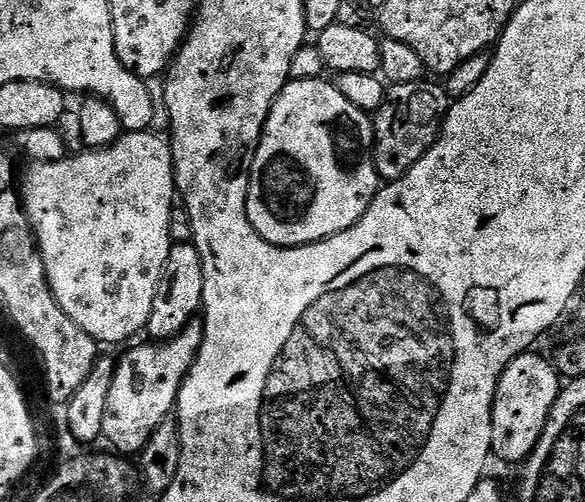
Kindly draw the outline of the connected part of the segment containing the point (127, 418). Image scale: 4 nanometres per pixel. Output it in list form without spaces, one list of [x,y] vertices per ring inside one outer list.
[[[193,320],[180,334],[167,340],[152,340],[149,346],[136,346],[128,350],[124,355],[119,355],[116,363],[116,371],[112,374],[112,383],[108,389],[108,399],[104,409],[103,441],[108,441],[113,451],[120,456],[136,456],[146,448],[150,436],[161,424],[169,421],[176,405],[176,398],[180,394],[180,387],[184,384],[184,377],[190,372],[194,360],[200,351],[200,345],[204,339],[204,323]]]

